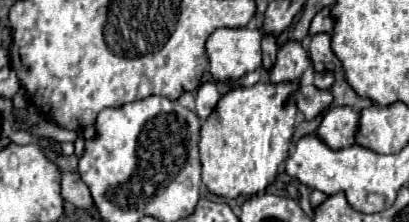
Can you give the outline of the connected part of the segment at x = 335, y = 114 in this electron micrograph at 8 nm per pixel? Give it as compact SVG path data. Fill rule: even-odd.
M331 107L325 113L317 129L317 135L331 149L343 149L355 143L357 129L359 129L359 111L351 107Z

